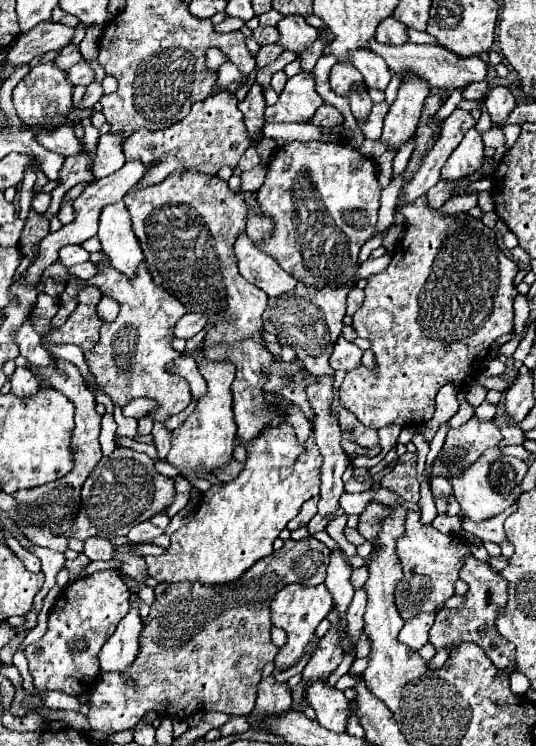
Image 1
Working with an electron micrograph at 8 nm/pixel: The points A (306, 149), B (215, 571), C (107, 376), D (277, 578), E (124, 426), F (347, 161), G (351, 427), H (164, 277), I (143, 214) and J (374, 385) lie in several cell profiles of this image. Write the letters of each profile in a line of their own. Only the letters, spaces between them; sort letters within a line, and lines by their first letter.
A F
B
C
D
E
G
H I
J

